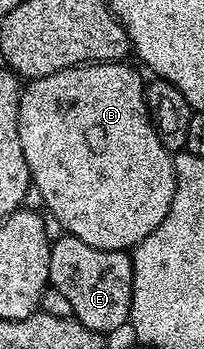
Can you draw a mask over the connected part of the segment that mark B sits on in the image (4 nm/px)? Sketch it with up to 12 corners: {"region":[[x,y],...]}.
{"region":[[129,62],[29,80],[20,145],[48,215],[138,246],[176,193]]}

